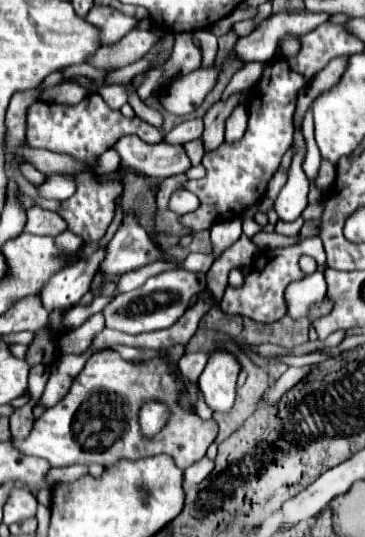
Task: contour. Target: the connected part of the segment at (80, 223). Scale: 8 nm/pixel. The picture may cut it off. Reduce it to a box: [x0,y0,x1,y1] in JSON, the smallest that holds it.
[57,171,123,243]

